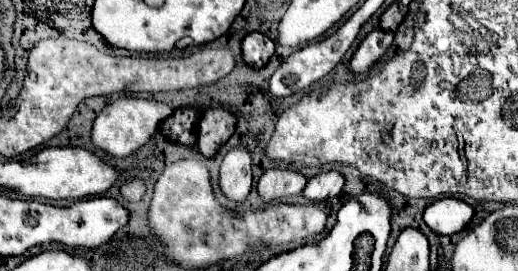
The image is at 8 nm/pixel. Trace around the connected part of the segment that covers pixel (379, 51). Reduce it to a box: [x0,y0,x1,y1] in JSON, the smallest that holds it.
[348,29,394,75]

